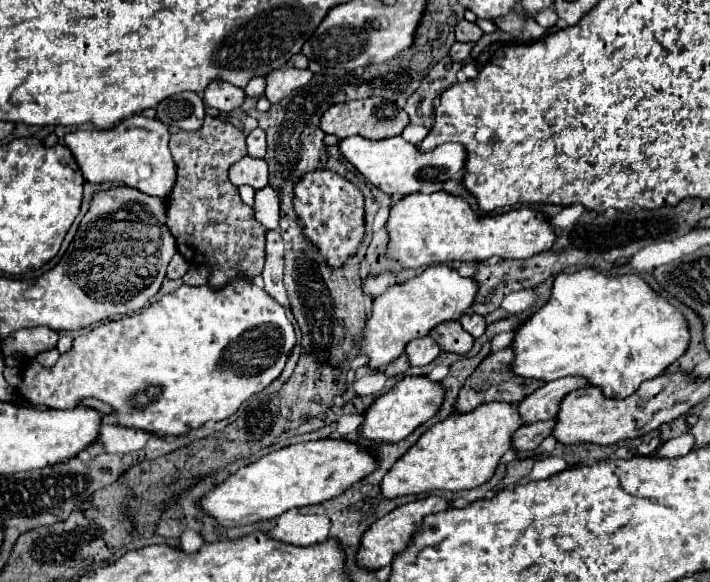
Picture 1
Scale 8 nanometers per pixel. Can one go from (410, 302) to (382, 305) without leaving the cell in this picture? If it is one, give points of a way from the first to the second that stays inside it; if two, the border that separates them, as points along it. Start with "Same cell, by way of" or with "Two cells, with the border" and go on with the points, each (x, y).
Same cell, by way of (396, 300)

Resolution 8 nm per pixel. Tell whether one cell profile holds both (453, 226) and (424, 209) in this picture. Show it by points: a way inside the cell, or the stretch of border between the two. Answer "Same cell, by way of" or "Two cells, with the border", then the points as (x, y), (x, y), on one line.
Same cell, by way of (436, 223)

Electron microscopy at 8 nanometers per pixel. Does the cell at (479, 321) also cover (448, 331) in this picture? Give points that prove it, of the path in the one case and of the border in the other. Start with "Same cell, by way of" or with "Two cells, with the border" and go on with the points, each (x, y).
Two cells, with the border (459, 321), (461, 323), (461, 326), (469, 334), (471, 334), (471, 336), (473, 336), (474, 339)

